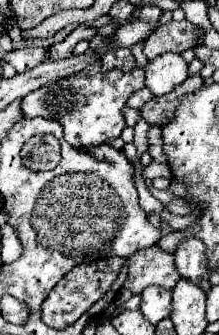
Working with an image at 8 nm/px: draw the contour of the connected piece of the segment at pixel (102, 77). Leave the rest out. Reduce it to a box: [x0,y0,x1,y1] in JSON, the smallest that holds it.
[22,61,144,149]

